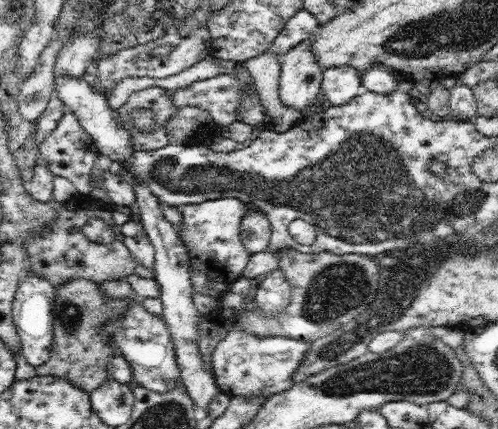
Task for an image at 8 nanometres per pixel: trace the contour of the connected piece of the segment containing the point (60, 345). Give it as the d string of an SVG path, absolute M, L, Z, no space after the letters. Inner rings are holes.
M76 278L68 280L66 283L61 283L55 286L55 300L53 301L53 340L51 343L51 356L46 360L46 363L36 367L38 376L54 375L64 378L69 381L74 387L78 387L87 391L93 392L98 386L101 386L107 381L107 363L112 356L116 356L112 346L107 339L101 339L99 329L112 321L112 319L120 319L126 311L128 311L129 301L127 299L107 299L103 295L99 284L84 278Z

